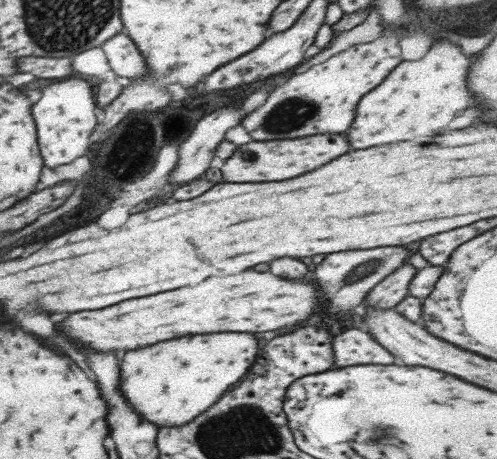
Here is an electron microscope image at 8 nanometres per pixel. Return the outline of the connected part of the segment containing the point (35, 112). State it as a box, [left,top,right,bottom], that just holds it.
[31,78,97,170]

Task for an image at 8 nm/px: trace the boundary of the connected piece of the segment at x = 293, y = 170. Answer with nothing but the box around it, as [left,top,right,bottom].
[221,136,347,182]

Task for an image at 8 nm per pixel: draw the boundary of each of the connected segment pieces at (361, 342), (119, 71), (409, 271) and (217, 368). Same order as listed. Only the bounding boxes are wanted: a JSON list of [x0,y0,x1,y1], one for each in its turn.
[[333,328,393,368],[101,34,147,78],[363,262,417,308],[119,332,257,430]]

